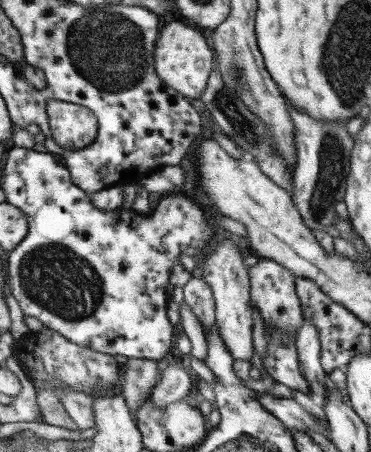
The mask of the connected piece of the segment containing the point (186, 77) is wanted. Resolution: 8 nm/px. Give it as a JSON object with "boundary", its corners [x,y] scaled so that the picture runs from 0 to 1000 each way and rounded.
{"boundary":[[[466,44],[445,55],[418,111],[418,148],[434,175],[499,215],[539,219],[566,184],[582,115],[566,77],[501,44]]]}

